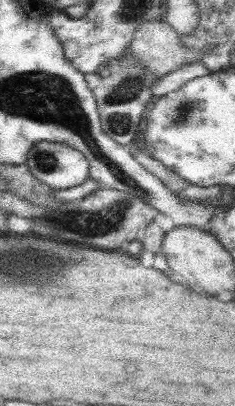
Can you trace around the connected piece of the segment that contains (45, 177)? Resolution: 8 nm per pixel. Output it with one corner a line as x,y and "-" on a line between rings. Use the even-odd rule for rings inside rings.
36,143
25,165
33,178
53,190
66,190
82,184
88,176
88,163
78,150
58,143

